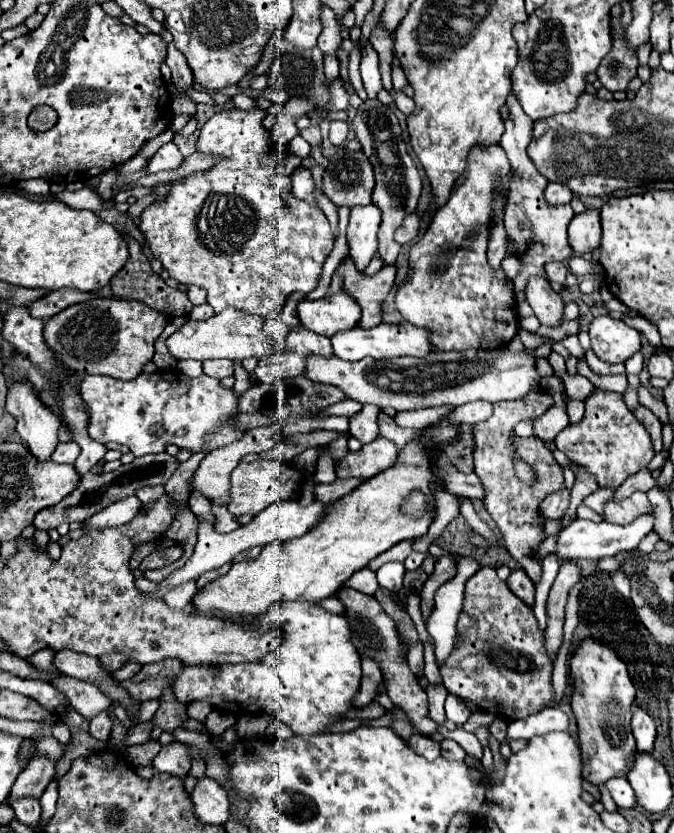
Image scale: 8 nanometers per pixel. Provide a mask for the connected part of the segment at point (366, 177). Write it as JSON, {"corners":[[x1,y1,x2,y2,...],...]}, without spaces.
{"corners":[[339,149,323,169,323,195,337,207,369,205,375,187,373,167,363,151]]}

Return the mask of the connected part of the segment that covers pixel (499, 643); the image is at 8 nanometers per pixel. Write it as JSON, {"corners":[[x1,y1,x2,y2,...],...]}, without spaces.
{"corners":[[481,567,475,575,467,579,463,611,475,619,475,627,469,633,465,633,461,643,453,647,451,655,439,667,445,689,461,699,473,701,483,711,491,711,507,719,523,719,531,713,541,711,547,703,551,703,553,663,545,653,543,631,537,629,537,619,533,615,533,609,529,609,511,593,507,583,497,577,493,567]]}

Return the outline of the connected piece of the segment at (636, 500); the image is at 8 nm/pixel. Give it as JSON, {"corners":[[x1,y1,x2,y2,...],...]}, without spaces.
{"corners":[[633,493,623,501,607,501,605,503,605,519,615,525,629,525,635,519,651,513,651,503,645,493]]}

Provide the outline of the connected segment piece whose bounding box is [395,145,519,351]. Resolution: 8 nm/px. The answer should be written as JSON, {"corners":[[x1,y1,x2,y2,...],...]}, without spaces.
{"corners":[[497,145,493,147,473,147,471,153,469,153,469,159,467,159,467,169,465,173,455,181,453,189,451,189,451,197,447,199,447,203,435,213,433,217,433,223,429,225,429,229,425,231,425,235,411,247,411,253,409,253,409,273,405,277,405,281,397,287,397,293,395,293,395,307,397,311,403,315,405,321,417,325,417,327,425,327,429,329,429,343,433,349,441,349,441,351,451,351,451,349,499,349,499,347,507,347,507,343,517,335,519,331,519,317,517,317,517,305,515,305,515,293,513,289,507,287,507,283,511,281,501,269,493,269,491,265,487,265,487,257,485,257,485,251,487,251,487,243,489,243,489,221,491,221,491,203,493,203,493,187,499,183,501,179,501,185,503,185,503,193,507,191,509,187,509,161,505,157,505,151]]}

